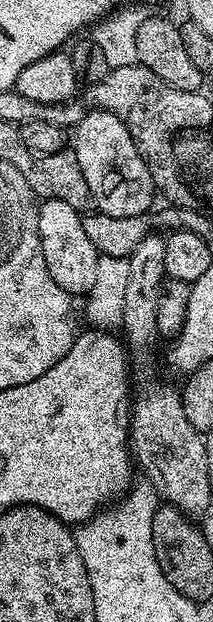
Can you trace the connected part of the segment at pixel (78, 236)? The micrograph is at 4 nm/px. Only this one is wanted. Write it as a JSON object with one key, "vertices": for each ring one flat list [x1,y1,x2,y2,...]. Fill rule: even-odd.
{"vertices":[[41,200,39,214,39,238,43,246,43,262,51,270,51,278,74,298,84,297,95,286,95,266,99,253,83,230,82,213,76,212,67,202]]}

